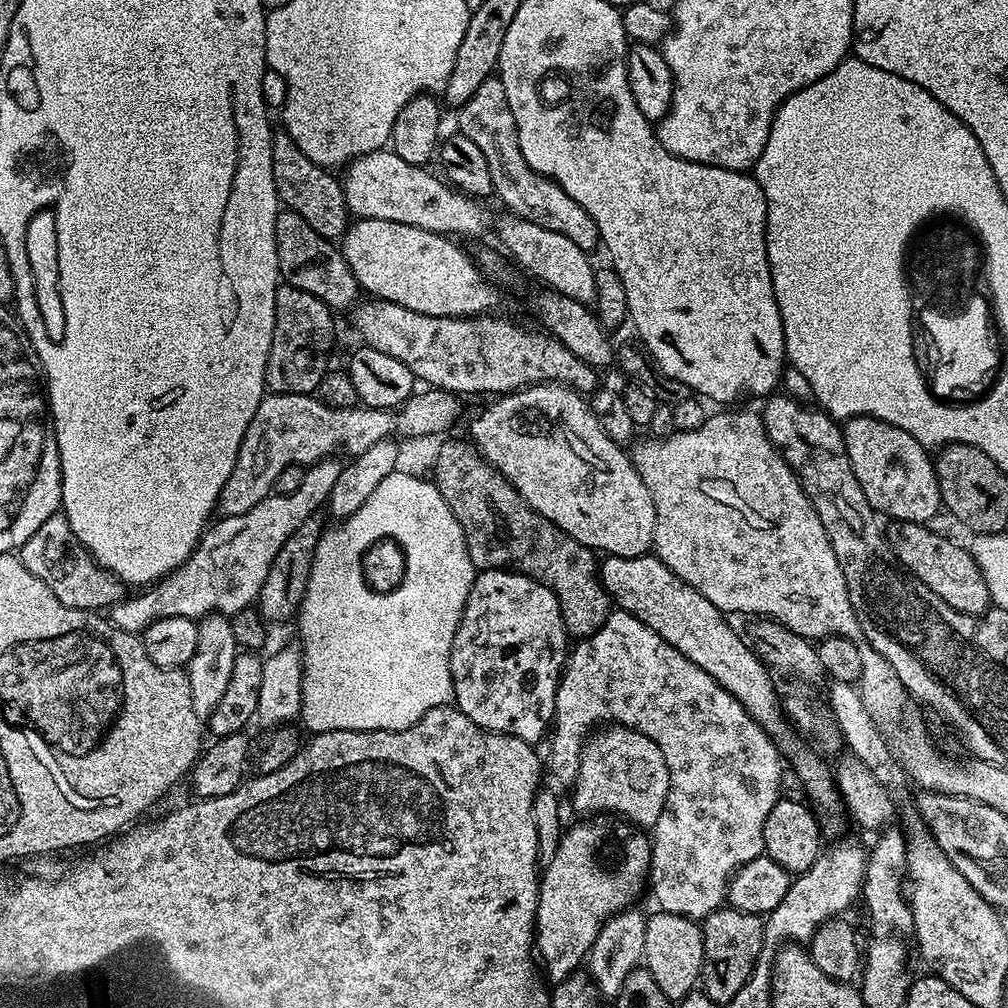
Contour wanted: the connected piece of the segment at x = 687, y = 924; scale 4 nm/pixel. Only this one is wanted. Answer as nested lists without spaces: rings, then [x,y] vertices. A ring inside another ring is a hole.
[[[659,910],[647,917],[646,942],[643,967],[648,969],[654,982],[674,1002],[683,1000],[687,992],[701,983],[700,971],[704,969],[704,933],[701,925],[691,916],[680,916]]]

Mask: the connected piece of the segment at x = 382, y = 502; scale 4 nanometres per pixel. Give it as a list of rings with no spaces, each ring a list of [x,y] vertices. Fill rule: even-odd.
[[[397,471],[391,472],[386,478],[382,478],[382,482],[378,482],[374,494],[370,494],[370,498],[366,498],[366,502],[362,502],[362,506],[358,506],[358,510],[354,510],[354,514],[343,517],[337,524],[340,524],[337,528],[329,527],[320,537],[314,554],[308,585],[304,591],[298,613],[301,640],[299,643],[302,645],[304,658],[304,681],[300,684],[300,693],[302,694],[300,716],[302,721],[304,720],[305,726],[309,728],[309,733],[312,734],[337,732],[338,730],[350,730],[351,732],[377,732],[378,730],[397,732],[398,730],[406,730],[410,726],[414,726],[414,722],[421,720],[430,710],[443,708],[453,703],[452,675],[450,674],[452,643],[464,613],[466,598],[470,594],[470,586],[476,580],[478,570],[472,565],[472,559],[466,546],[466,538],[462,534],[462,526],[458,526],[458,518],[454,518],[450,506],[446,506],[446,502],[440,491],[436,489],[435,483],[423,475],[411,476]],[[386,534],[396,536],[406,546],[406,552],[408,552],[408,580],[396,584],[388,598],[370,594],[364,588],[362,576],[360,576],[360,566],[358,566],[358,552],[362,552],[362,548],[366,544],[370,544],[372,540],[386,536]]]

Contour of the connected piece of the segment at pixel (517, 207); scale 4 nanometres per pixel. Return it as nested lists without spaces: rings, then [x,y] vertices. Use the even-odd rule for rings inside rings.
[[[491,76],[486,82],[479,86],[478,90],[471,95],[466,103],[457,109],[458,124],[457,131],[464,137],[470,138],[478,150],[486,157],[489,164],[491,184],[496,198],[500,198],[506,209],[511,215],[522,217],[526,221],[532,221],[536,225],[545,226],[548,230],[555,230],[560,234],[565,234],[575,245],[584,251],[593,251],[593,247],[599,245],[599,232],[597,230],[596,220],[590,218],[583,210],[582,206],[575,202],[574,198],[566,194],[564,190],[552,179],[538,174],[529,166],[522,156],[521,147],[518,146],[517,123],[514,121],[513,111],[510,110],[509,103],[506,101],[506,90],[502,86],[499,77]]]

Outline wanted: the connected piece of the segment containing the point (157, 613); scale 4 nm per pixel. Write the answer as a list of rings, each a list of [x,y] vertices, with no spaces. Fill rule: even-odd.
[[[336,458],[319,460],[305,471],[298,490],[285,496],[270,495],[258,502],[254,510],[241,516],[217,519],[200,537],[192,557],[181,568],[175,568],[163,580],[141,591],[144,592],[141,596],[129,595],[113,604],[108,612],[109,621],[116,628],[135,635],[164,617],[200,620],[219,614],[231,618],[236,612],[253,607],[262,590],[262,582],[266,582],[270,562],[274,562],[274,554],[282,550],[286,538],[290,538],[306,518],[317,515],[321,511],[319,508],[327,505],[341,467],[341,461],[336,461]]]

